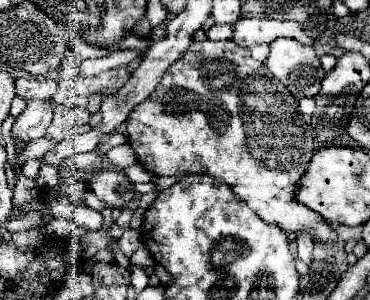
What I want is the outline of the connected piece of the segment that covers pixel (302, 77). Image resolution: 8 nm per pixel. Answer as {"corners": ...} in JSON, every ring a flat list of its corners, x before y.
{"corners":[[276,38,264,64,296,98,316,96,326,76,314,48,292,38]]}

